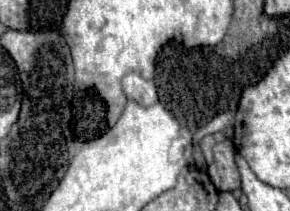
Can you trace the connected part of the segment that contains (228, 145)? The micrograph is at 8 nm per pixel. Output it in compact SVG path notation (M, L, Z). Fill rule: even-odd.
M230 138L214 146L214 164L208 166L208 174L220 192L232 192L240 188L240 172L234 164L234 154L236 150Z

